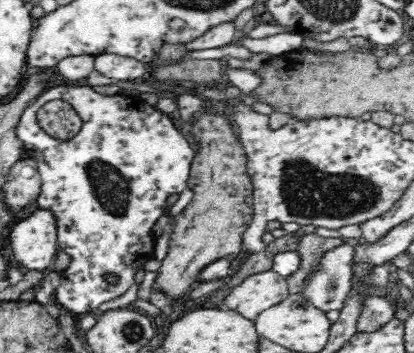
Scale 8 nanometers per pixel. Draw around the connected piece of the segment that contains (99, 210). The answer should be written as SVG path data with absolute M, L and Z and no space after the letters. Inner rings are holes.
M55 86L41 93L24 111L17 127L18 140L22 141L24 154L34 159L40 175L42 194L38 198L39 209L49 211L55 219L57 245L72 257L72 263L61 274L62 281L52 296L63 311L77 317L95 313L100 303L126 293L132 287L134 276L147 261L153 259L155 238L152 236L152 225L162 214L166 214L166 198L180 194L187 189L190 166L195 158L195 151L186 139L186 132L174 127L172 119L157 111L140 96L118 93L108 97L98 95L89 86ZM62 99L68 102L82 121L81 131L68 142L53 139L38 126L36 114L40 107L49 101ZM104 273L119 275L119 283L111 285L102 278Z

